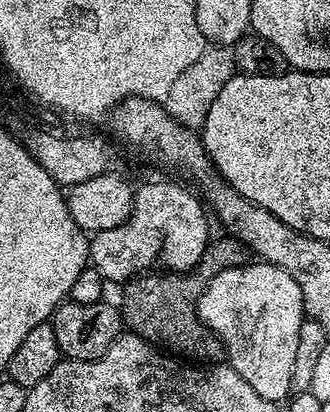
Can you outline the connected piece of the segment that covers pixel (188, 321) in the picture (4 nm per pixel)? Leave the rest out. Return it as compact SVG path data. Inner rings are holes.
M224 234L221 237L221 240L213 239L209 243L204 259L193 271L181 274L153 270L133 276L123 285L122 320L131 335L141 336L147 344L153 344L184 362L220 362L225 359L222 342L202 323L196 303L208 281L222 270L249 263L250 253L248 247L233 236Z

